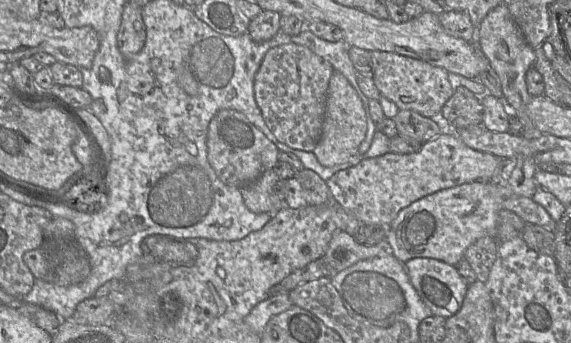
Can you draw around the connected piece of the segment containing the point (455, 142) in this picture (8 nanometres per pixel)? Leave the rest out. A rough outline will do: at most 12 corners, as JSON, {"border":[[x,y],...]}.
{"border":[[447,128],[326,185],[361,224],[465,183],[504,178],[503,159]]}

